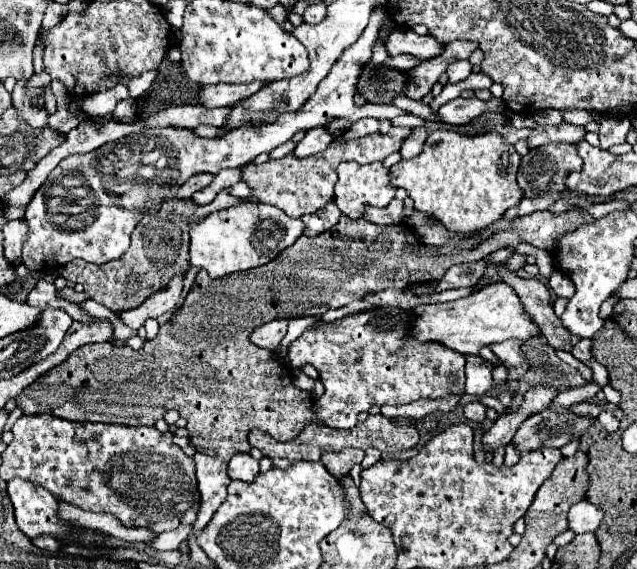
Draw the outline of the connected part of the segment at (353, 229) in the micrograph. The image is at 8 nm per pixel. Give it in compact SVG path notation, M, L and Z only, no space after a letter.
M550 211L532 213L526 217L516 217L514 229L496 233L476 249L454 255L436 255L430 247L420 247L418 239L406 225L374 225L366 219L350 221L346 217L340 217L334 229L318 237L302 235L294 245L290 245L290 249L284 249L274 261L258 269L226 275L222 279L212 279L206 271L200 269L182 307L172 315L168 323L160 327L156 339L146 341L144 349L134 351L130 347L114 347L108 341L76 349L62 365L38 377L34 385L28 385L16 397L16 407L22 409L24 415L46 413L78 423L110 423L126 427L152 427L158 419L162 419L166 409L176 409L180 417L188 421L186 429L196 451L226 457L226 461L236 453L250 451L250 443L246 441L246 433L250 429L260 429L276 441L290 441L298 437L298 433L312 417L312 395L294 387L294 383L290 381L290 371L274 357L272 351L250 345L248 337L258 325L264 325L272 319L320 317L330 307L342 307L354 299L362 299L368 293L384 289L406 289L414 283L440 281L444 273L456 263L476 263L480 259L486 259L492 251L504 247L516 249L520 237L522 241L538 249L554 253L558 239L566 233L576 231L584 223L594 223L594 217L578 211L570 211L564 215L554 215Z

